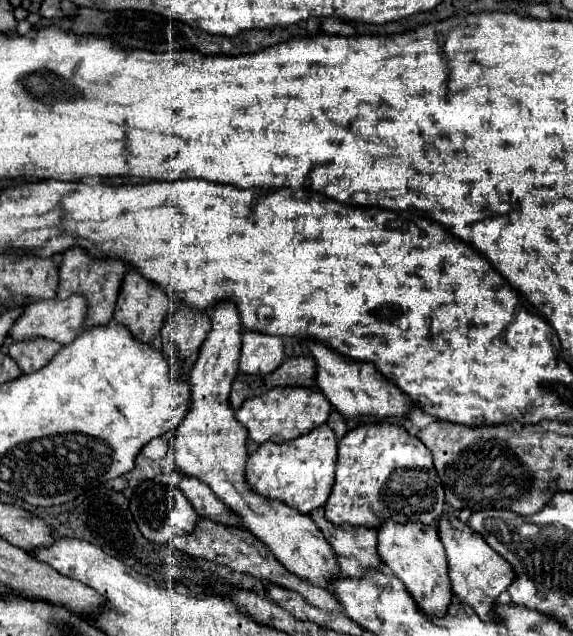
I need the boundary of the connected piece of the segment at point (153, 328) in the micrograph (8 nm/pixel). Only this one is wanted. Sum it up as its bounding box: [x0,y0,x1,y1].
[114,270,170,344]

